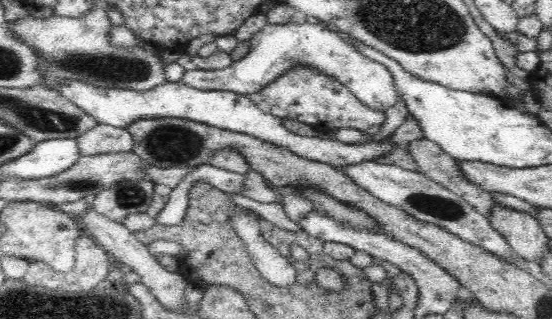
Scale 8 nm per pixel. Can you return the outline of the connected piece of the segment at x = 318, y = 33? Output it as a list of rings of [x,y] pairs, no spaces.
[[[302,23],[269,24],[250,38],[249,52],[241,59],[233,61],[221,70],[186,70],[181,81],[199,90],[228,90],[237,94],[255,94],[275,82],[285,72],[308,66],[325,76],[331,76],[351,92],[371,110],[381,112],[391,108],[399,95],[393,75],[380,62],[375,62],[361,54],[353,44],[344,41],[335,31],[323,25]]]

